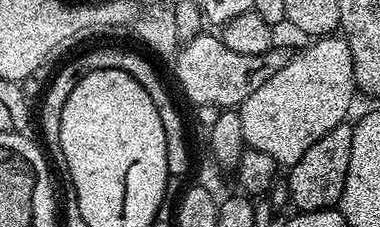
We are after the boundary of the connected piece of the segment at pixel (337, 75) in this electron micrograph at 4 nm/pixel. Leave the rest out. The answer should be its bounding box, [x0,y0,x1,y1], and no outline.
[238,35,357,167]

